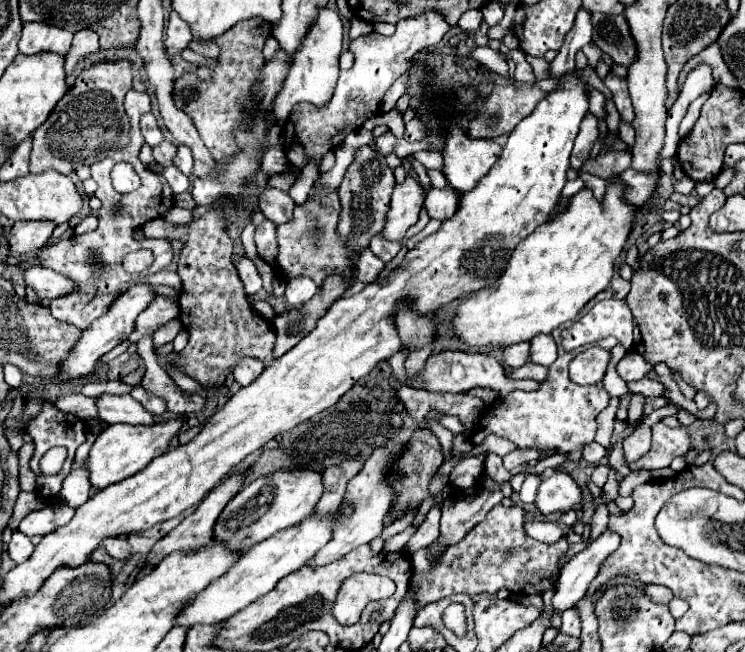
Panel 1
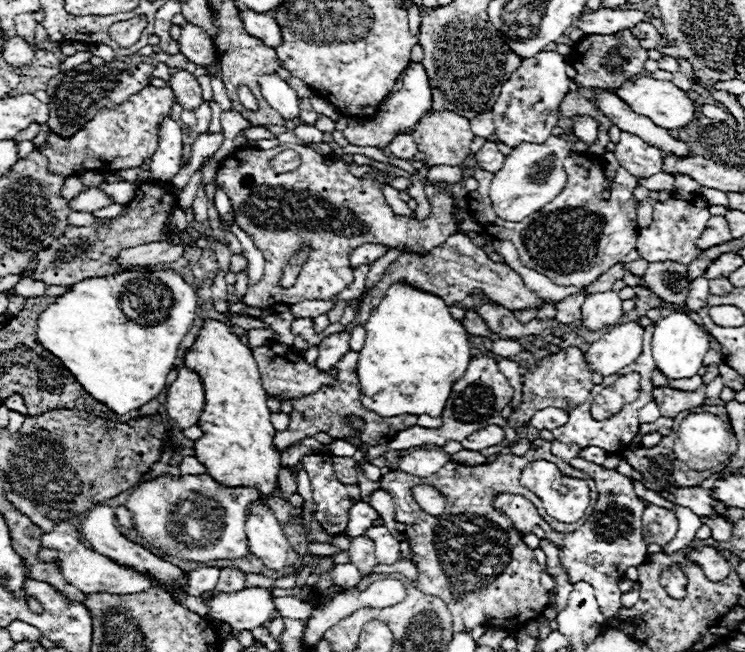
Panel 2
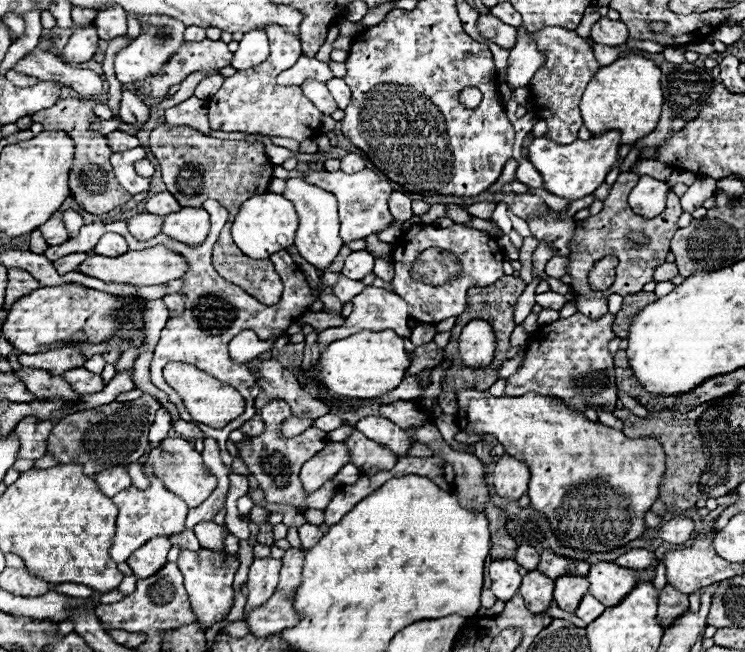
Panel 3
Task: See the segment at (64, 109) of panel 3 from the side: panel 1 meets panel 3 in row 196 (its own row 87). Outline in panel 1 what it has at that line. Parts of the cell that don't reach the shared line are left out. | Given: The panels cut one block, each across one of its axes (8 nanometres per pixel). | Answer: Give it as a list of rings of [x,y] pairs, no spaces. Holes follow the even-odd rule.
[[[128,60],[98,62],[98,64],[82,70],[82,74],[76,78],[74,88],[66,92],[66,96],[56,104],[54,112],[48,116],[48,120],[32,136],[30,174],[40,174],[46,170],[70,174],[80,166],[90,166],[90,164],[110,156],[112,152],[122,150],[128,144],[128,132],[130,132],[128,116],[124,112],[124,96],[130,88],[132,88],[132,62],[128,62]]]

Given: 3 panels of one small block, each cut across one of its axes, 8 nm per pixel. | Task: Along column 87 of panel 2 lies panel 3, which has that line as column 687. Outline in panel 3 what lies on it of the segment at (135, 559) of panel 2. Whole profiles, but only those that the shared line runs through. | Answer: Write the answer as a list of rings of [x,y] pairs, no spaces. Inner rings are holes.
[[[674,518],[660,526],[660,538],[670,544],[684,544],[694,532],[694,522],[690,518]]]

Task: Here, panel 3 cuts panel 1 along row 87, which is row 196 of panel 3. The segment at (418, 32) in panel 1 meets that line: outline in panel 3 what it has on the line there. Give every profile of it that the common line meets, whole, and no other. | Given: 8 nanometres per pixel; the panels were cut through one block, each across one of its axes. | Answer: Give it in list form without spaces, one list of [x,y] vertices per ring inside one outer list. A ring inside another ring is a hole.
[[[364,168],[354,174],[344,174],[342,170],[338,172],[310,172],[306,176],[306,182],[312,182],[338,198],[338,210],[340,210],[340,236],[342,240],[362,240],[370,234],[376,234],[384,230],[390,222],[390,210],[388,210],[388,198],[392,194],[392,188],[388,182],[380,180],[372,170]]]

